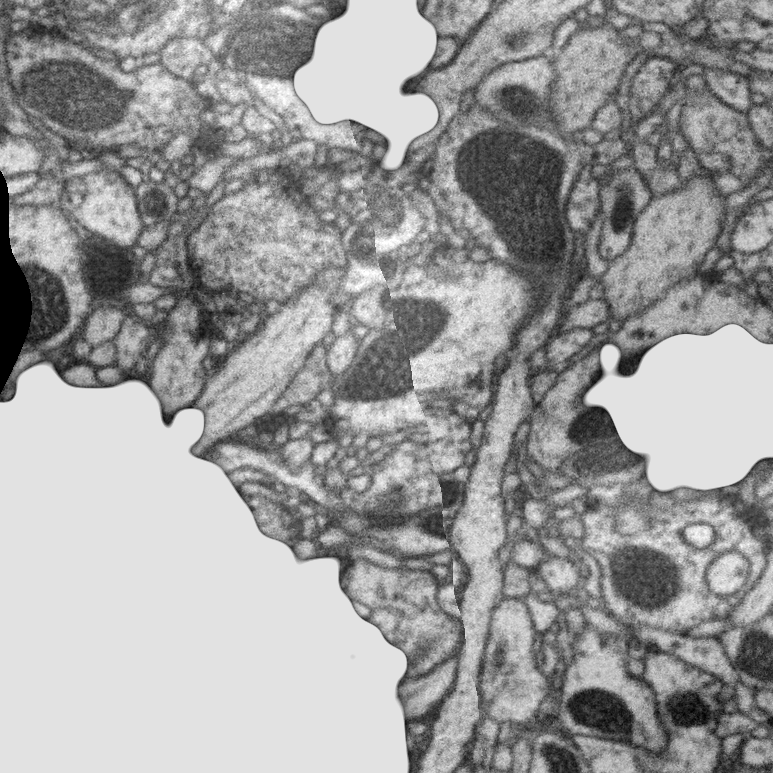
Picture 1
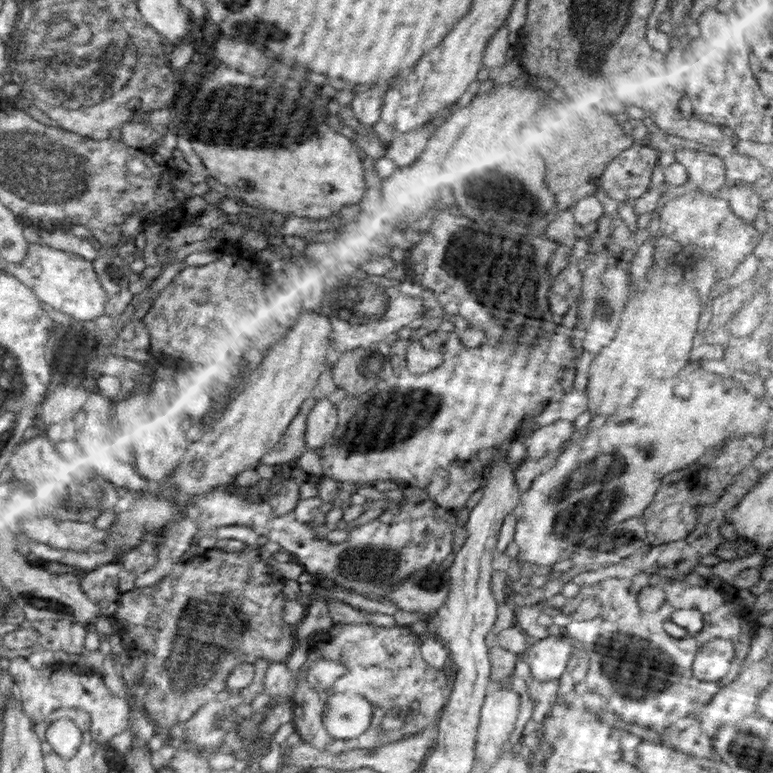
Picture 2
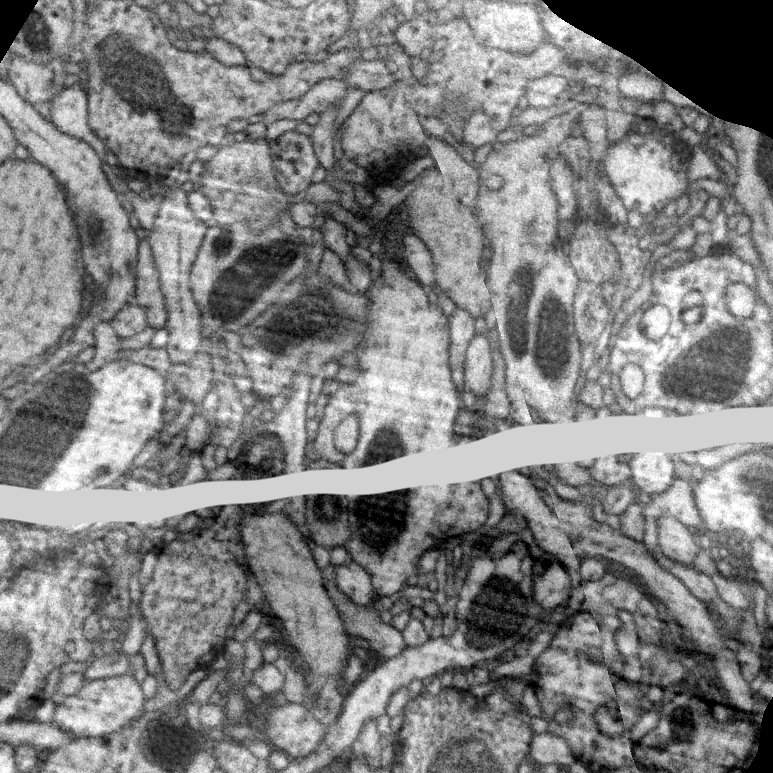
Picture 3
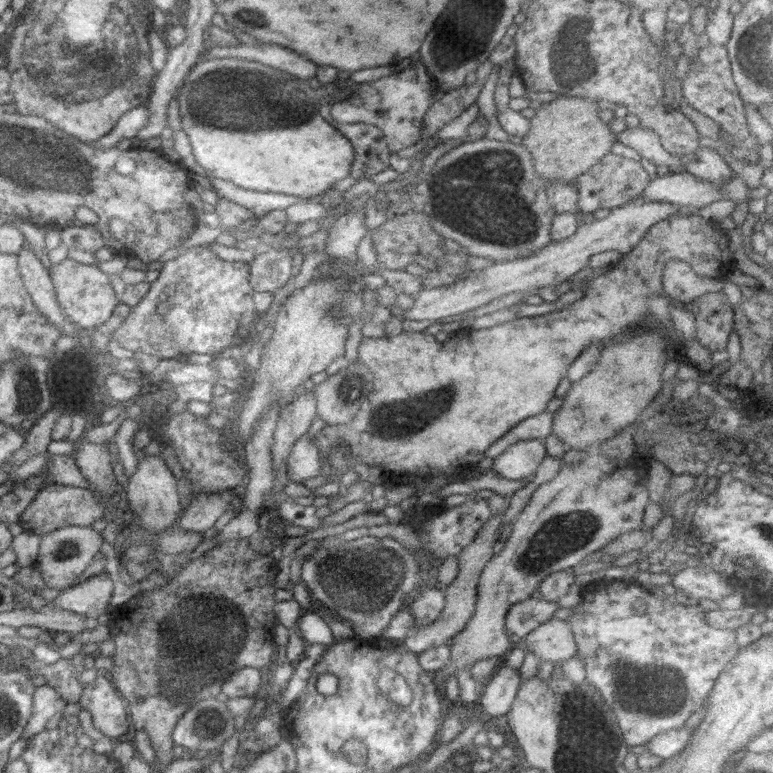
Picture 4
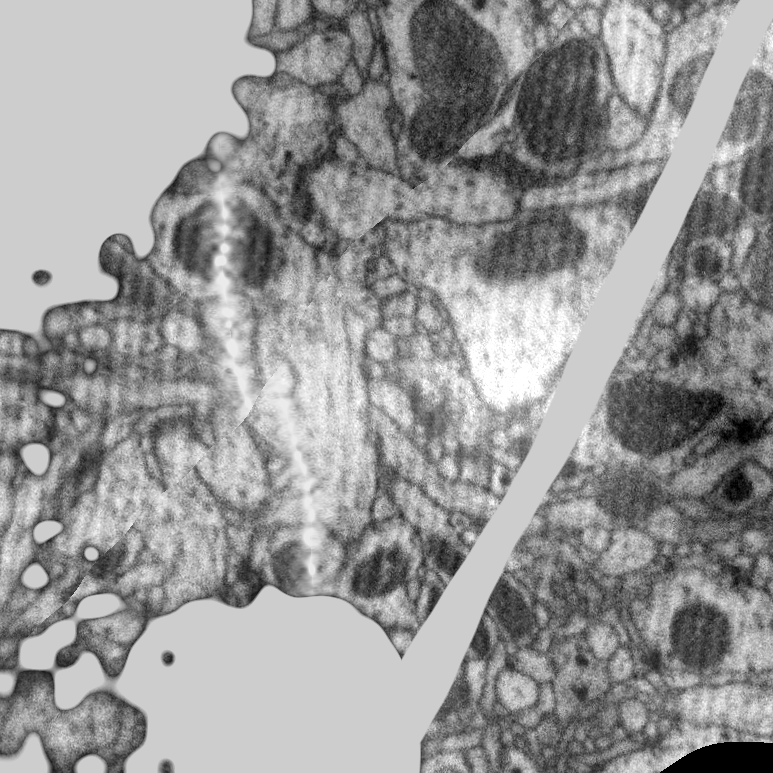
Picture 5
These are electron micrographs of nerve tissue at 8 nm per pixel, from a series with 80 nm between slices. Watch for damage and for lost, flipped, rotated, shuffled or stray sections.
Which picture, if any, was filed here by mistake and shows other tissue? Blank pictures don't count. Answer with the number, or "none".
5

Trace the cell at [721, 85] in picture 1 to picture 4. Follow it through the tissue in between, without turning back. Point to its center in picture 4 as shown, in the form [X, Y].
[648, 144]

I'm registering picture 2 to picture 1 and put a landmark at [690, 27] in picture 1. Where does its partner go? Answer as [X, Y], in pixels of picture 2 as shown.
[676, 114]

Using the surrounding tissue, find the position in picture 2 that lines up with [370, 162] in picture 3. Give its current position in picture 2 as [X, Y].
[662, 244]

